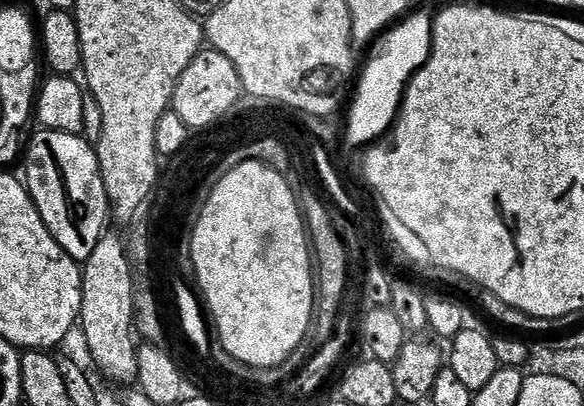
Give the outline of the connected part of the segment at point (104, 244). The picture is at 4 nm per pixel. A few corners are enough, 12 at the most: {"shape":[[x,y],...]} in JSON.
{"shape":[[124,238],[82,262],[83,341],[111,381],[134,382],[133,275]]}

